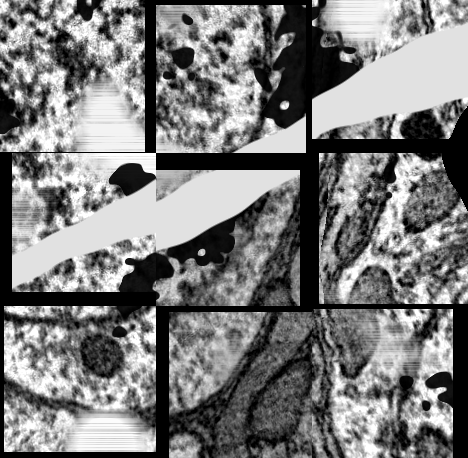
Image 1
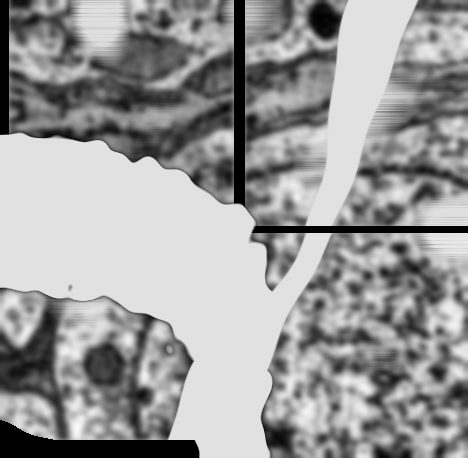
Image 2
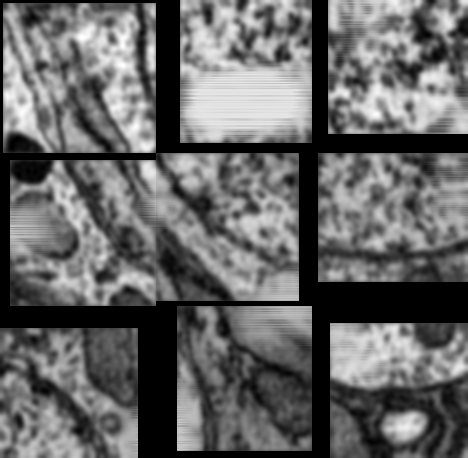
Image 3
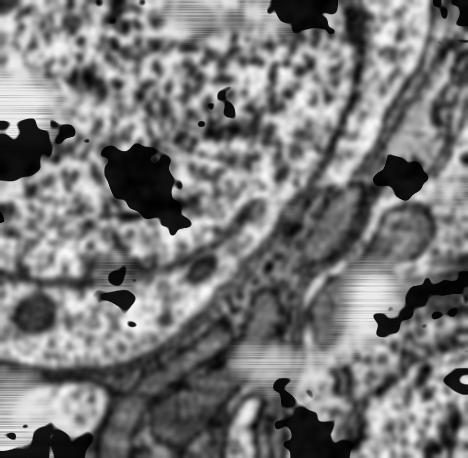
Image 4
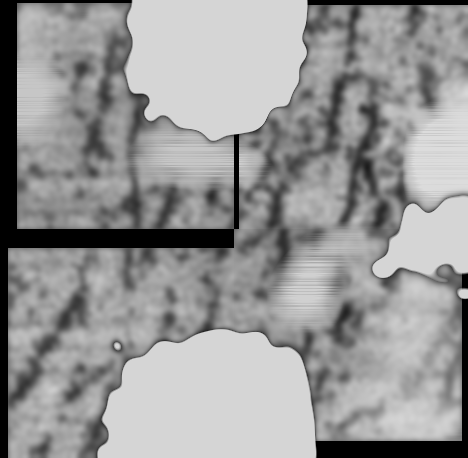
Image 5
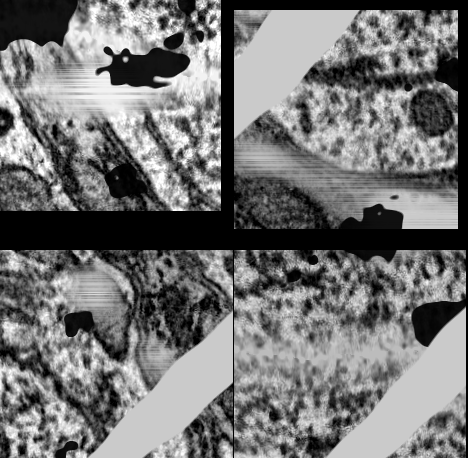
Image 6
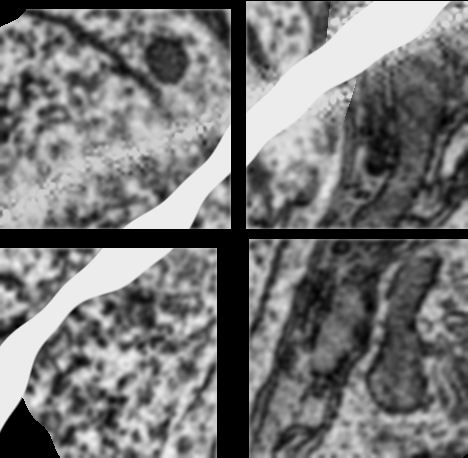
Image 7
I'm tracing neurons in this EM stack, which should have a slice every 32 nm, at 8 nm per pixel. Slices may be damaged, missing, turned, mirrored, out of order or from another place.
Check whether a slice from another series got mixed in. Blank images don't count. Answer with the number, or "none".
5

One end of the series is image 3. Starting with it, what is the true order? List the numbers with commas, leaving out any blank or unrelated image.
3, 1, 2, 6, 4, 7

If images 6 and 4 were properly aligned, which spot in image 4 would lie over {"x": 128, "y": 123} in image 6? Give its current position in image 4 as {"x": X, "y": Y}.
{"x": 348, "y": 154}

